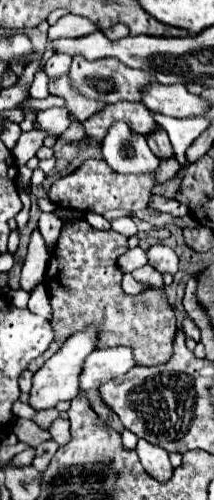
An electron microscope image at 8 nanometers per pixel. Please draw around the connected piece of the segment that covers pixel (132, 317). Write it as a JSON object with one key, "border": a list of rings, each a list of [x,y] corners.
{"border":[[[86,221],[64,225],[60,239],[50,255],[46,279],[42,281],[50,295],[52,305],[52,329],[54,343],[42,357],[34,359],[28,369],[38,371],[46,359],[50,359],[68,337],[84,331],[88,325],[96,327],[96,349],[104,347],[130,347],[134,351],[136,365],[162,365],[172,357],[172,343],[176,335],[174,311],[166,301],[164,291],[152,291],[152,295],[130,297],[122,291],[122,271],[118,269],[118,257],[126,253],[126,237],[116,231],[96,231]]]}

